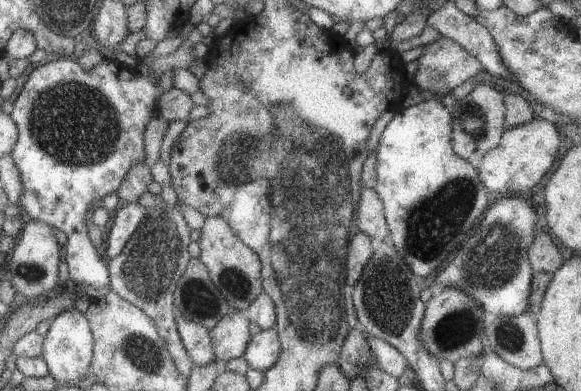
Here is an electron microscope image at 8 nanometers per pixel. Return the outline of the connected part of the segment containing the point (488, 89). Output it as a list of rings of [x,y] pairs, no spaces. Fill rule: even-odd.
[[[484,83],[478,85],[464,98],[457,99],[449,107],[452,117],[452,144],[454,152],[467,160],[474,168],[479,168],[485,154],[501,143],[505,127],[506,107],[504,104],[505,92],[494,86]]]

